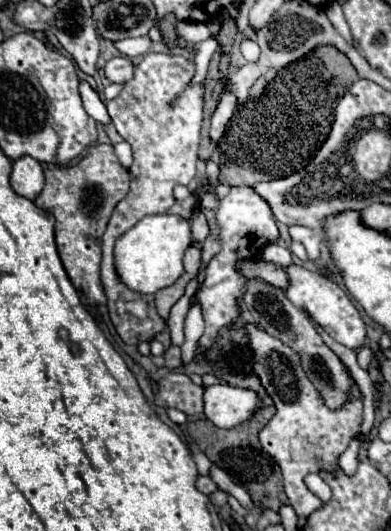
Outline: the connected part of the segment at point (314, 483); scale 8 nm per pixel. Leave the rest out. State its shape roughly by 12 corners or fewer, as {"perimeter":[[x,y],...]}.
{"perimeter":[[318,474],[306,476],[308,486],[324,502],[332,496],[328,486]]}

